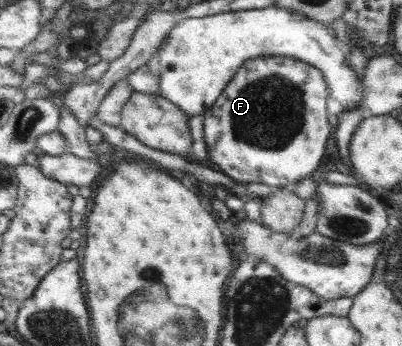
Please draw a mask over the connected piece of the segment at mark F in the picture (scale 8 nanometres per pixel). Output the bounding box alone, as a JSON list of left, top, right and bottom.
[201,56,334,188]

